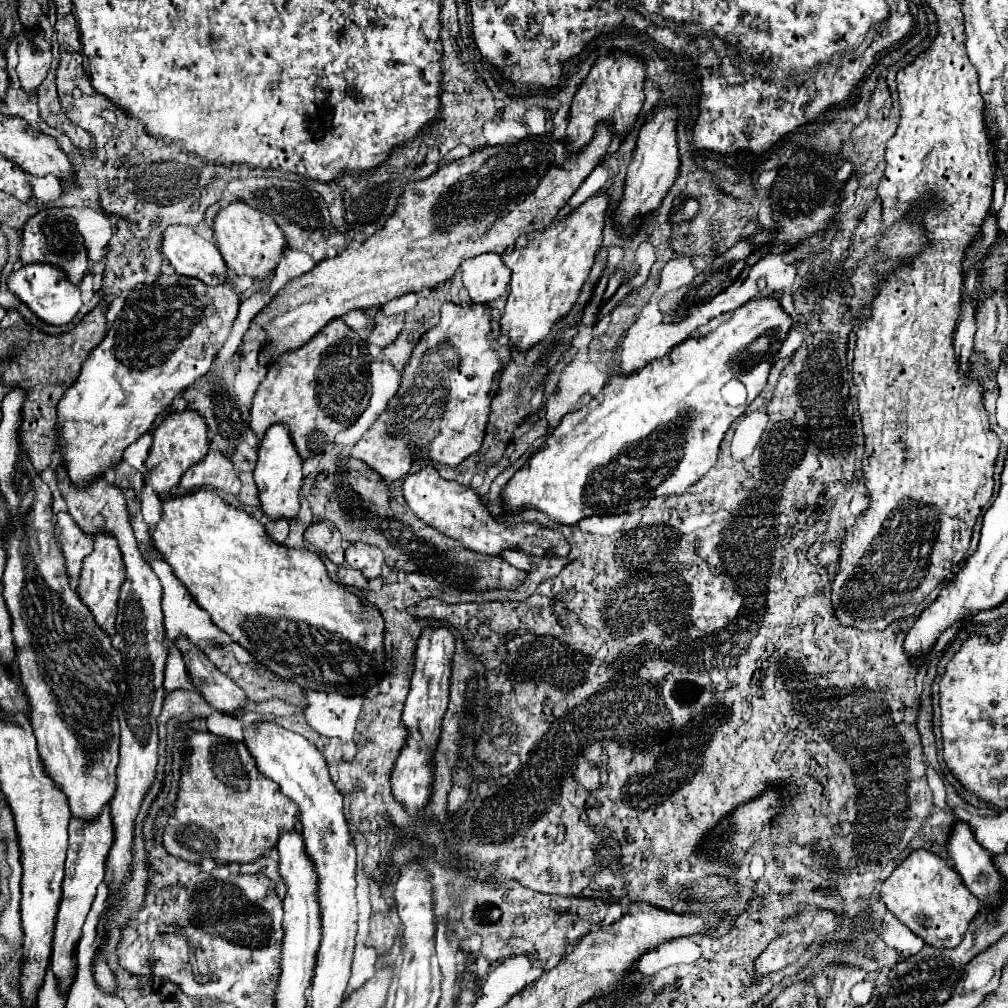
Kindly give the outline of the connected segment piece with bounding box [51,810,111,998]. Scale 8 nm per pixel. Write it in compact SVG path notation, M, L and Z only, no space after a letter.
M103 810L103 816L99 816L99 820L95 820L95 824L83 824L83 820L71 818L69 850L67 850L65 880L63 880L63 898L61 898L59 912L57 912L53 954L51 954L51 970L55 974L55 980L59 984L59 994L63 998L67 998L67 992L73 984L75 948L77 948L77 942L81 940L83 922L95 900L97 886L103 882L103 876L105 876L103 860L107 858L107 848L111 848L111 816L107 816L107 810Z

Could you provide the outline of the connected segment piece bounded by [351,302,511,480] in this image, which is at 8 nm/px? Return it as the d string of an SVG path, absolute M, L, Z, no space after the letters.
M445 302L439 324L417 342L389 408L361 436L351 456L375 468L385 480L403 478L415 456L431 456L435 462L457 466L481 446L497 378L509 360L509 346L493 348L491 308L487 304L471 302L463 310L461 304Z

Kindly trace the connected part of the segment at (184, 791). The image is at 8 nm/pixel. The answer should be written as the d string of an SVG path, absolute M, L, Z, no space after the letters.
M189 732L191 750L181 768L181 784L179 784L179 798L175 802L175 814L167 822L163 834L163 846L169 854L183 858L193 864L201 864L201 860L219 860L221 864L245 864L265 856L267 850L273 850L279 840L281 830L295 830L299 808L293 800L287 800L279 792L279 786L273 780L261 776L255 768L253 756L249 754L243 742L221 738L211 732Z

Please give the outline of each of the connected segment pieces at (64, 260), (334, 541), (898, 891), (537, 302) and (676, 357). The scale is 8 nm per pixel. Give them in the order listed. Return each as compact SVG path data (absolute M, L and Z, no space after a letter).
M47 208L43 212L37 212L25 222L19 256L23 264L31 264L31 262L55 264L67 272L67 278L71 278L71 282L81 282L83 274L87 274L89 270L83 238L77 232L73 220L61 208Z
M313 522L305 530L305 540L315 546L313 550L327 556L333 564L343 564L343 548L341 548L341 534L339 530L327 522Z
M915 850L893 870L881 886L881 900L913 934L935 948L955 948L981 904L963 884L961 876L939 856L927 850Z
M607 192L587 198L567 216L553 220L541 230L533 230L523 248L503 254L503 260L511 270L511 292L501 316L501 330L509 334L511 342L519 350L527 350L543 340L553 322L565 316L575 304L577 294L589 276L595 254L603 242L609 200L611 196Z
M775 296L751 298L749 302L739 306L737 310L725 312L725 314L709 320L709 324L705 324L703 328L697 328L691 334L691 340L685 340L683 344L673 348L673 352L663 356L663 360L655 360L655 362L647 364L647 368L643 368L635 374L623 374L623 372L615 374L615 380L609 380L609 384L591 400L589 406L581 408L579 412L565 414L563 420L559 422L559 426L555 428L555 432L545 440L543 448L521 470L517 470L515 476L505 484L505 488L501 490L501 500L503 500L505 514L523 512L523 510L539 510L539 512L547 514L549 518L553 518L559 524L577 524L579 520L589 518L593 514L599 514L599 516L603 516L603 514L621 514L621 512L641 508L649 498L671 496L671 494L685 492L691 484L695 484L715 464L723 434L727 432L727 428L731 426L733 420L737 420L739 416L743 416L747 412L749 404L763 390L763 386L767 382L767 376L769 376L769 370L773 366L773 360L775 360L783 340L787 338L791 326L793 326L793 316L789 316L789 312L785 312L785 308L781 306L781 302Z

